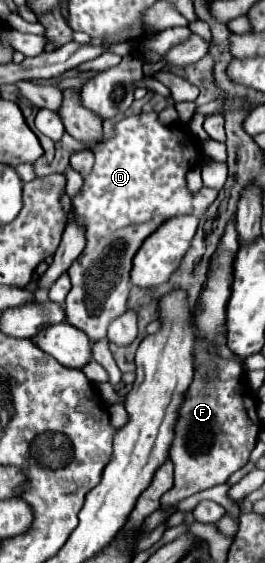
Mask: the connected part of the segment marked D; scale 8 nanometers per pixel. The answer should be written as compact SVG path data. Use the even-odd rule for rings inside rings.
M138 113L120 119L114 125L114 135L110 139L102 139L94 145L96 163L80 191L72 197L72 213L84 231L86 247L84 253L72 263L68 275L72 279L72 289L66 297L66 319L70 325L82 329L90 341L98 341L106 337L110 319L122 315L128 307L128 291L130 291L130 269L132 259L138 253L140 245L168 219L180 215L196 215L200 217L218 197L216 189L202 187L200 191L190 191L186 185L186 173L202 161L200 141L184 129L184 125L164 125L158 121L158 113Z

